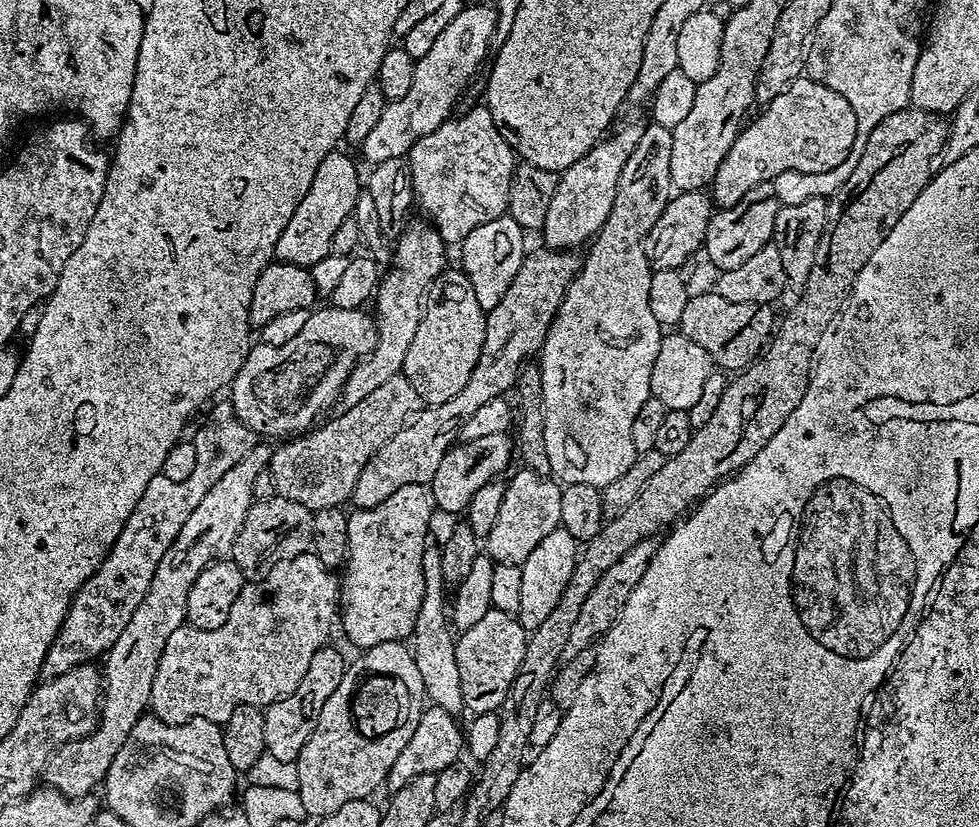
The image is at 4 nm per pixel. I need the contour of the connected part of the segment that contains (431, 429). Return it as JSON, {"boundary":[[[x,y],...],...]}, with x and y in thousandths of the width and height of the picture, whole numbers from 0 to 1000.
{"boundary":[[[552,297],[549,305],[540,304],[536,308],[533,322],[529,322],[529,331],[525,331],[525,341],[521,341],[521,351],[517,351],[513,365],[505,370],[494,383],[496,389],[496,409],[492,409],[492,428],[488,428],[488,438],[484,438],[484,452],[480,452],[480,462],[460,481],[460,486],[442,489],[434,492],[425,499],[418,508],[417,514],[398,534],[390,538],[370,563],[370,571],[366,573],[366,580],[362,583],[362,590],[358,601],[359,608],[364,614],[381,614],[386,612],[386,607],[394,607],[402,593],[411,593],[411,588],[423,588],[424,585],[440,586],[447,563],[451,560],[451,554],[462,543],[463,537],[467,536],[470,516],[488,496],[488,491],[493,491],[496,486],[502,486],[504,481],[515,479],[522,475],[527,468],[527,462],[531,457],[531,446],[540,439],[541,433],[551,427],[556,416],[558,404],[562,399],[564,387],[568,382],[570,370],[578,356],[578,351],[584,343],[588,330],[592,328],[594,318],[593,311],[584,302],[565,302],[559,297]]]}

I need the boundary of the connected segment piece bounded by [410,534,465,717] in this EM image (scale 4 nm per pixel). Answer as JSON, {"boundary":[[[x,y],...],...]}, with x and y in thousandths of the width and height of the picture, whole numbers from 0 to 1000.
{"boundary":[[[441,646],[433,652],[431,699],[433,700],[433,722],[431,733],[427,733],[427,747],[419,770],[421,792],[425,796],[427,815],[431,815],[434,843],[444,855],[456,859],[464,867],[469,867],[475,860],[475,855],[472,844],[472,825],[468,820],[467,770],[464,768],[464,759],[456,739],[456,721],[454,726],[456,707],[451,699],[449,658]]]}

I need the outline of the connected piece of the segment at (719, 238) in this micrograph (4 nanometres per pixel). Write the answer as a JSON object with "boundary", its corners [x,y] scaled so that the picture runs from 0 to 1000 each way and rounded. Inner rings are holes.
{"boundary":[[[785,220],[770,225],[770,230],[766,230],[758,244],[728,255],[725,273],[721,276],[718,308],[723,308],[724,317],[735,329],[758,322],[758,317],[764,316],[769,307],[774,307],[778,297],[790,294],[791,268],[795,266],[795,254],[798,250],[795,235],[791,235],[791,225]]]}

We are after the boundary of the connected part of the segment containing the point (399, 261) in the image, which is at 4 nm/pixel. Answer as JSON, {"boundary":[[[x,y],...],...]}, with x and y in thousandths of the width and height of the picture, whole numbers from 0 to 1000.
{"boundary":[[[418,270],[413,279],[403,287],[404,310],[402,305],[398,314],[398,323],[389,333],[388,343],[384,348],[382,359],[384,418],[369,434],[368,439],[364,441],[364,446],[353,457],[345,485],[348,495],[366,491],[366,486],[370,486],[370,481],[374,481],[374,476],[386,472],[386,467],[390,467],[390,462],[394,462],[394,457],[410,453],[415,438],[415,423],[419,423],[419,414],[423,414],[427,389],[431,389],[433,369],[437,362],[437,347],[456,324],[454,290],[440,270],[432,270]]]}

